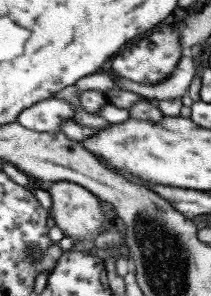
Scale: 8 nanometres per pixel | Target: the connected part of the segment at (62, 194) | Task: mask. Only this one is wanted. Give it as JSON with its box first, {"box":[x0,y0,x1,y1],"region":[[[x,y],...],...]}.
{"box":[47,181,113,241],"region":[[[55,181],[47,191],[53,202],[52,215],[55,225],[74,241],[95,241],[97,235],[113,223],[113,214],[108,206],[100,201],[98,196],[77,183]]]}

